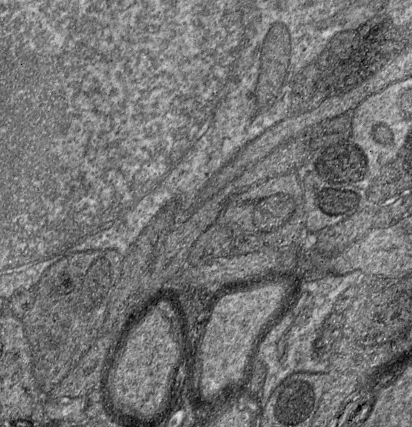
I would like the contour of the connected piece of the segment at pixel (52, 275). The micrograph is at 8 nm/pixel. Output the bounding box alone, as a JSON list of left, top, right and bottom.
[22,250,124,396]

